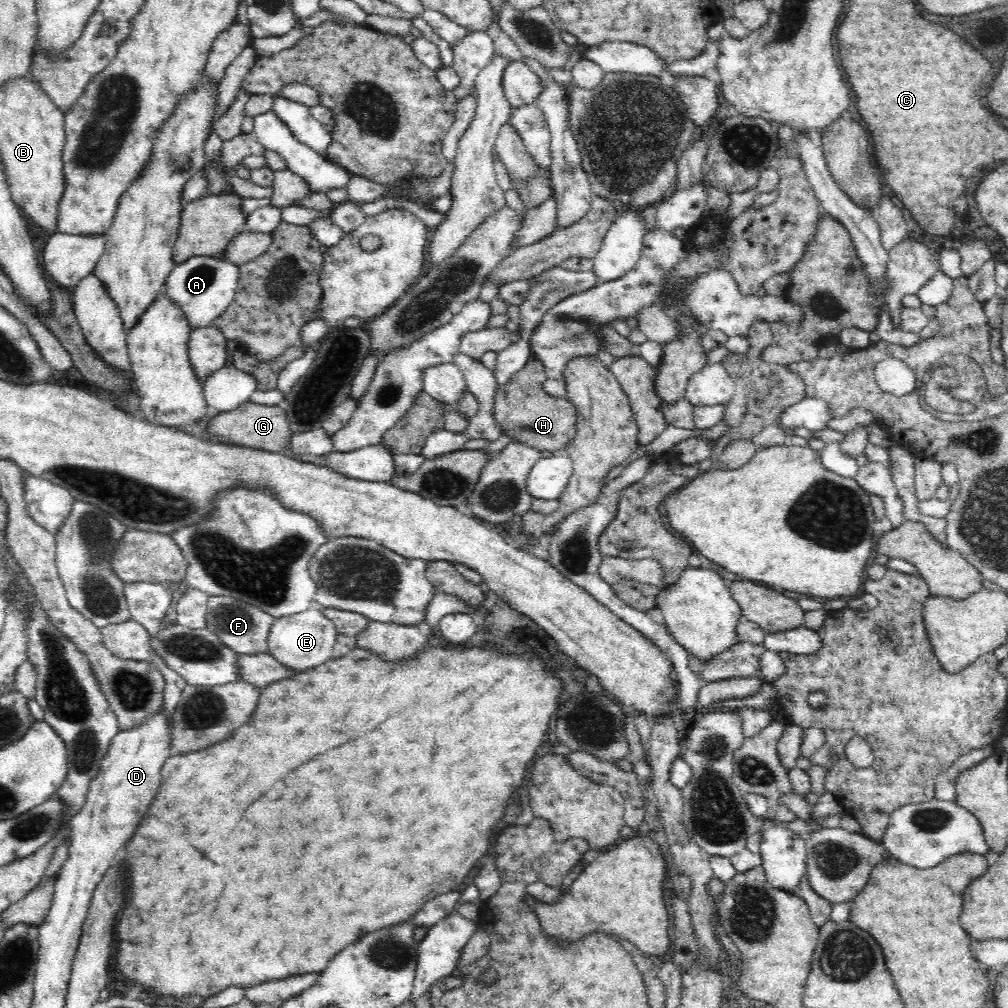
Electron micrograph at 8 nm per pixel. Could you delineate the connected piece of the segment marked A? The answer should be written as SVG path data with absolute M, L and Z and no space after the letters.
M192 256L190 260L175 264L175 270L168 278L165 297L181 312L191 330L208 328L220 318L232 304L238 284L238 266L230 264L221 256Z

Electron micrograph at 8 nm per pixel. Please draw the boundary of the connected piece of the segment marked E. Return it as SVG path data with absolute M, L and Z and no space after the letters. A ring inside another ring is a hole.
M313 604L302 613L274 619L268 634L267 654L291 672L307 672L334 658L337 636L338 632L332 620L324 617L319 605Z

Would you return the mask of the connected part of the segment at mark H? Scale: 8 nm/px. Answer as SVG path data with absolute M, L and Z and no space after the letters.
M531 351L524 368L508 382L497 383L492 403L492 417L496 426L509 438L539 451L563 452L568 441L575 435L576 409L568 400L548 396L542 390L547 379L544 363Z

